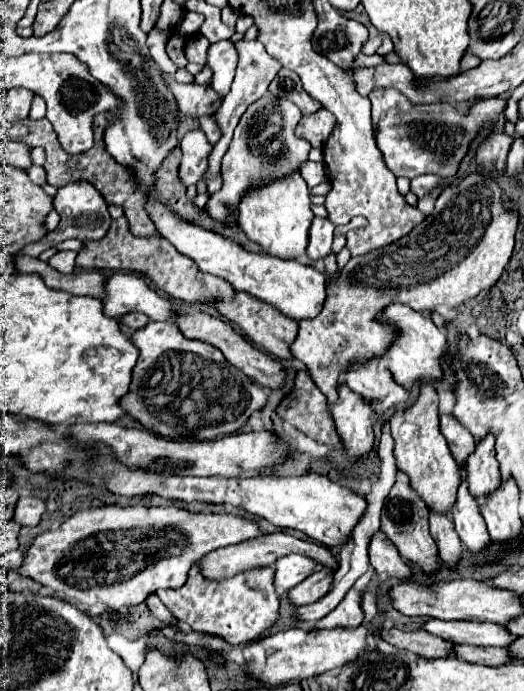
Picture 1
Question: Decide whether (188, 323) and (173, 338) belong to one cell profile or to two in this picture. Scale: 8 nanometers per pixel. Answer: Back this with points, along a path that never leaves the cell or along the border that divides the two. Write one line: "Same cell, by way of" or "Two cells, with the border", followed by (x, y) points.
Two cells, with the border (174, 321), (178, 328), (186, 335), (186, 338), (201, 340), (206, 342), (206, 344), (219, 348), (228, 361)

